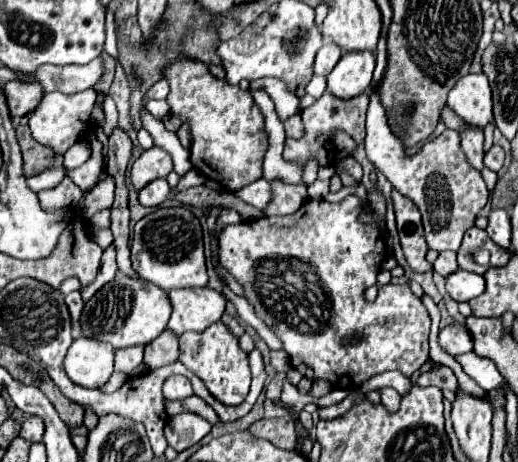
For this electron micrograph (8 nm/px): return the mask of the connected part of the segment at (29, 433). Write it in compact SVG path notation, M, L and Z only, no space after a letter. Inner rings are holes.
M32 416L32 418L28 418L28 420L22 424L20 438L28 440L28 442L42 442L42 436L44 436L44 424L42 424L42 418Z

